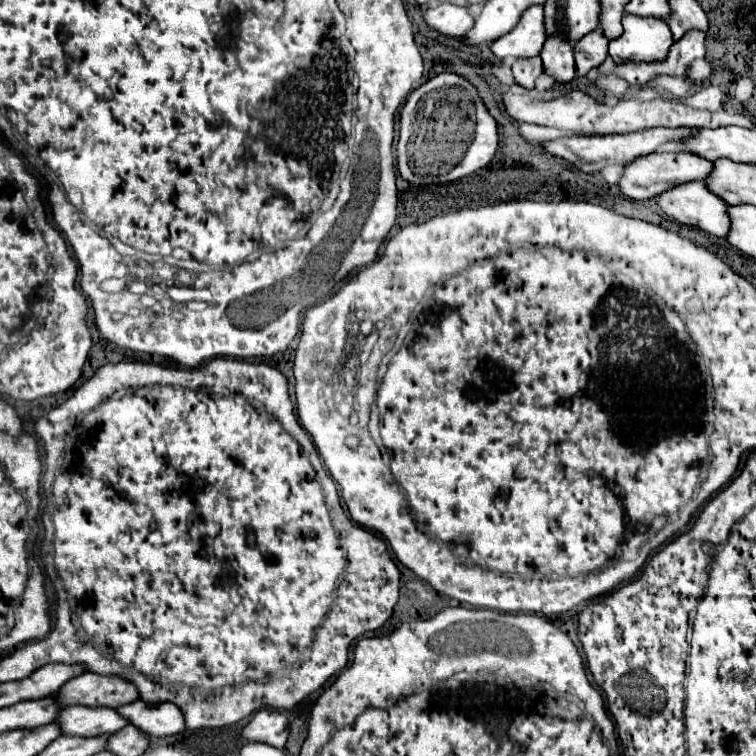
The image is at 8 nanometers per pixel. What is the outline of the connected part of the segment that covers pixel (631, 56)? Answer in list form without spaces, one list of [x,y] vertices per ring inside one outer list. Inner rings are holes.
[[[624,14],[622,26],[624,26],[622,36],[610,40],[610,56],[616,62],[626,62],[626,60],[640,62],[640,60],[664,60],[666,58],[668,48],[672,46],[674,38],[672,38],[672,32],[664,20],[654,20],[654,16],[640,18],[640,16]]]

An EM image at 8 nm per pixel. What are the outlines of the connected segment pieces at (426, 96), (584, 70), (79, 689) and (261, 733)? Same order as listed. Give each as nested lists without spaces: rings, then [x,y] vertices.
[[[442,72],[414,90],[400,114],[398,172],[404,180],[426,186],[460,180],[484,168],[498,148],[498,126],[476,86],[454,72]]]
[[[602,28],[582,36],[582,40],[574,44],[574,56],[578,76],[586,76],[592,68],[600,66],[608,56],[608,40],[602,36]]]
[[[84,672],[70,682],[66,682],[58,692],[58,702],[62,706],[110,706],[120,708],[138,700],[138,688],[122,676],[94,676],[94,672]]]
[[[272,708],[258,710],[244,728],[244,740],[248,742],[258,740],[258,742],[272,744],[276,748],[284,748],[288,734],[290,734],[288,718]]]

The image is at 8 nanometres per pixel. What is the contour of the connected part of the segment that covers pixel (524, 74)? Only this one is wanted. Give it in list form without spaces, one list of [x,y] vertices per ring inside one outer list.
[[[540,56],[516,60],[514,66],[512,66],[512,72],[514,72],[514,78],[516,78],[516,82],[518,82],[520,86],[524,86],[524,88],[534,88],[536,78],[544,72],[542,60],[540,60]]]

